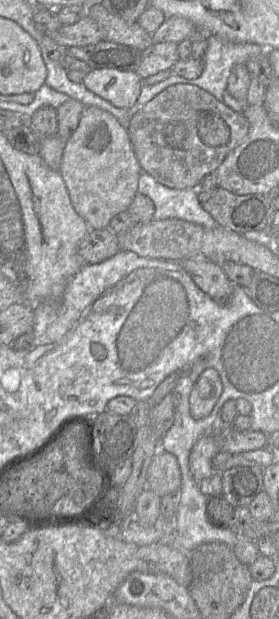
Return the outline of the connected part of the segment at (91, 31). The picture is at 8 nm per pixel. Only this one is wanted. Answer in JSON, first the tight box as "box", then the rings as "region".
{"box":[52,16,104,48],"region":[[[86,16],[72,25],[62,25],[52,39],[59,46],[70,48],[93,45],[104,37],[96,21]]]}

